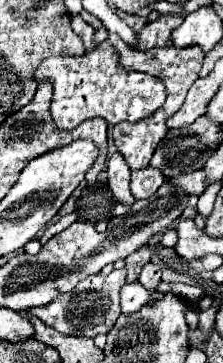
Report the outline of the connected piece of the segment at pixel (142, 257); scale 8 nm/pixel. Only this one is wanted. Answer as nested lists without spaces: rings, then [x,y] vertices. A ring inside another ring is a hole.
[[[150,247],[140,249],[138,253],[132,253],[130,257],[126,257],[126,269],[128,269],[126,281],[128,281],[128,283],[138,281],[140,273],[142,273],[142,267],[144,267],[146,263],[150,263],[150,257],[152,257],[152,249],[150,249]]]

